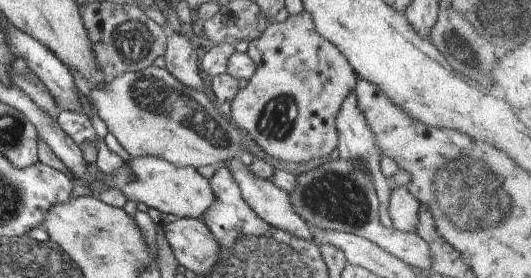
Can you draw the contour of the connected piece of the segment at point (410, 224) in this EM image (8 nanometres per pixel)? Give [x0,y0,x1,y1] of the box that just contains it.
[388,186,419,232]

